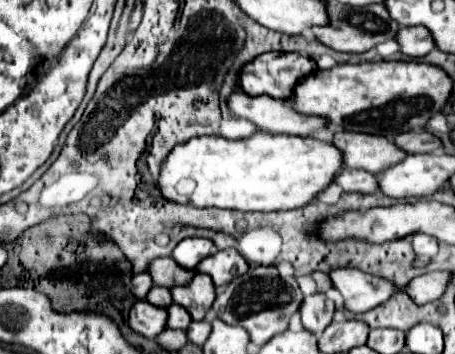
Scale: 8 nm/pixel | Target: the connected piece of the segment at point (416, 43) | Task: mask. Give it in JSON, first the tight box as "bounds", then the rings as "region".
{"bounds":[395,26,435,58],"region":[[[417,26],[415,28],[399,28],[395,40],[399,44],[399,52],[409,58],[423,58],[435,46],[435,42],[431,40],[431,34],[425,28],[417,28]]]}

